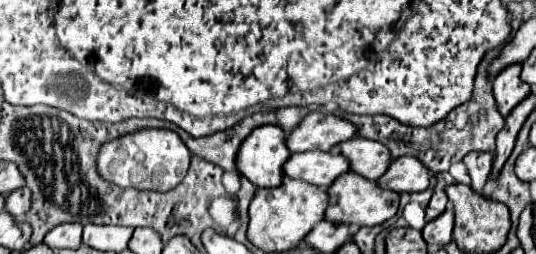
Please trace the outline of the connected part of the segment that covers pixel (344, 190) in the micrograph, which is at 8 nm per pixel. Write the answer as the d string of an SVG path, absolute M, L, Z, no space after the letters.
M352 171L348 175L342 175L342 179L338 179L338 183L334 183L334 187L328 189L328 195L330 195L330 203L326 209L326 219L350 223L358 227L364 227L364 225L374 227L392 219L400 205L400 195L396 191L382 189L376 181L364 179L362 175L352 173Z

